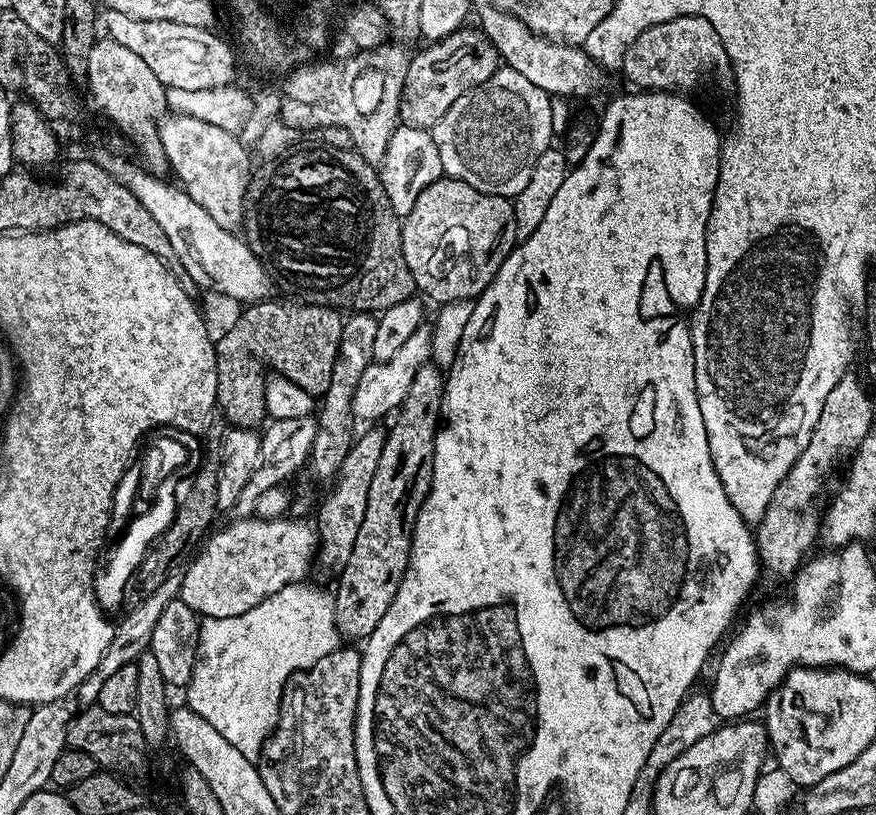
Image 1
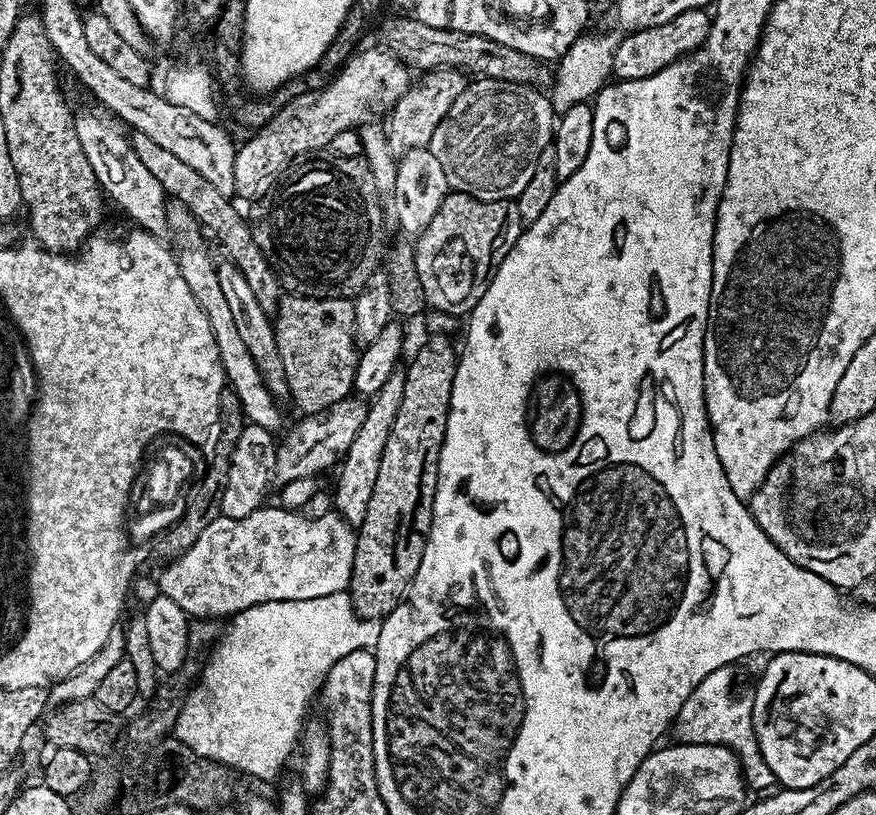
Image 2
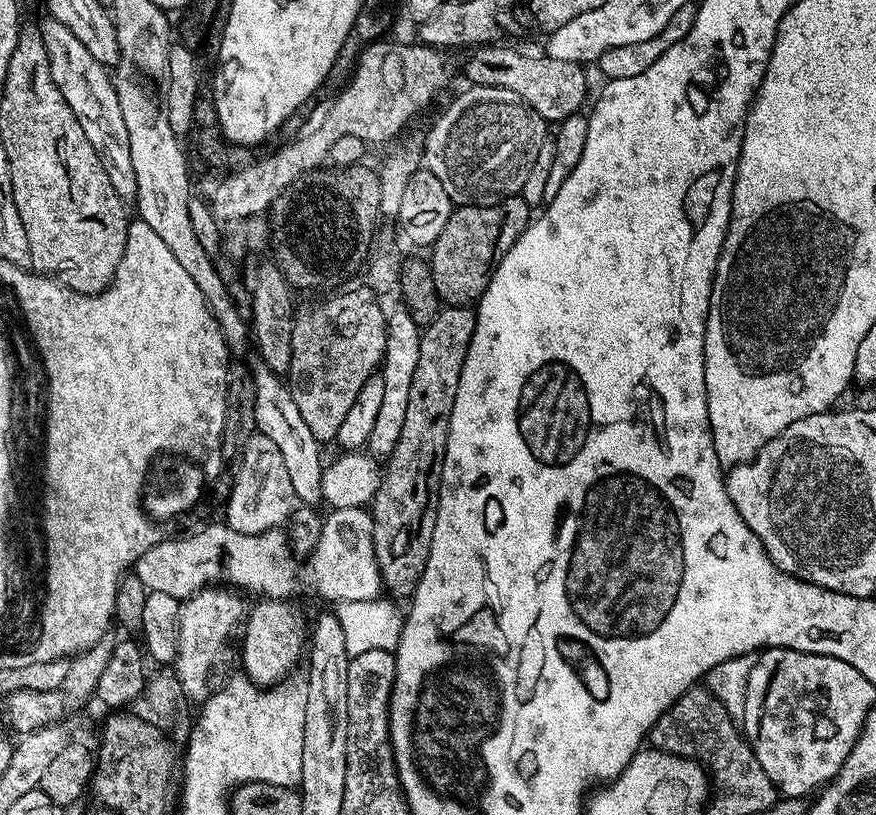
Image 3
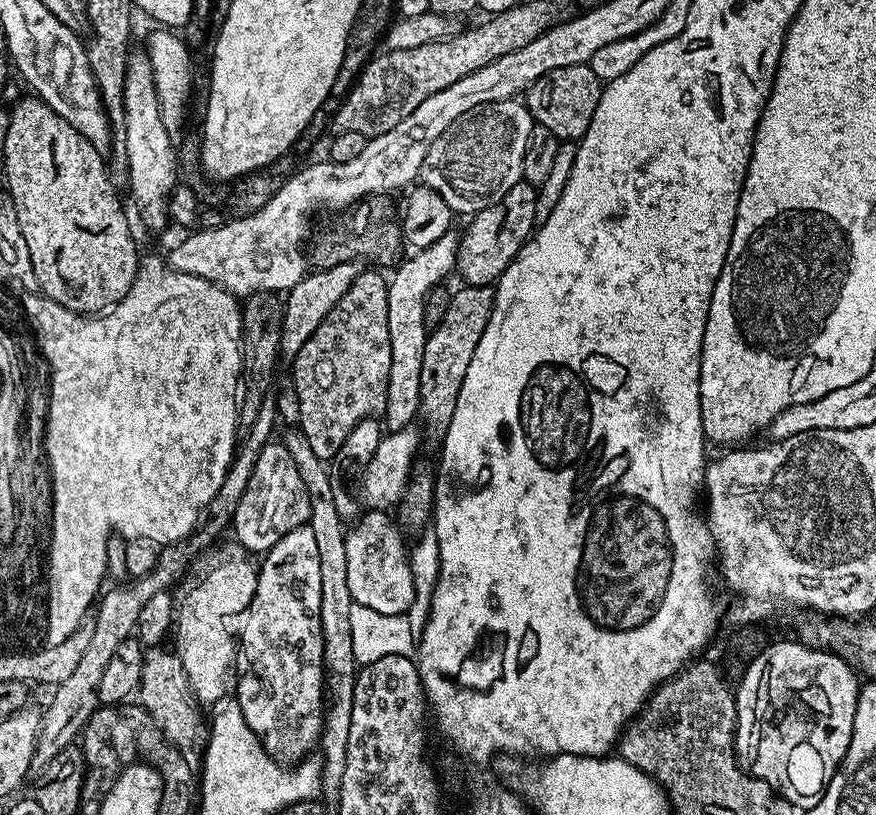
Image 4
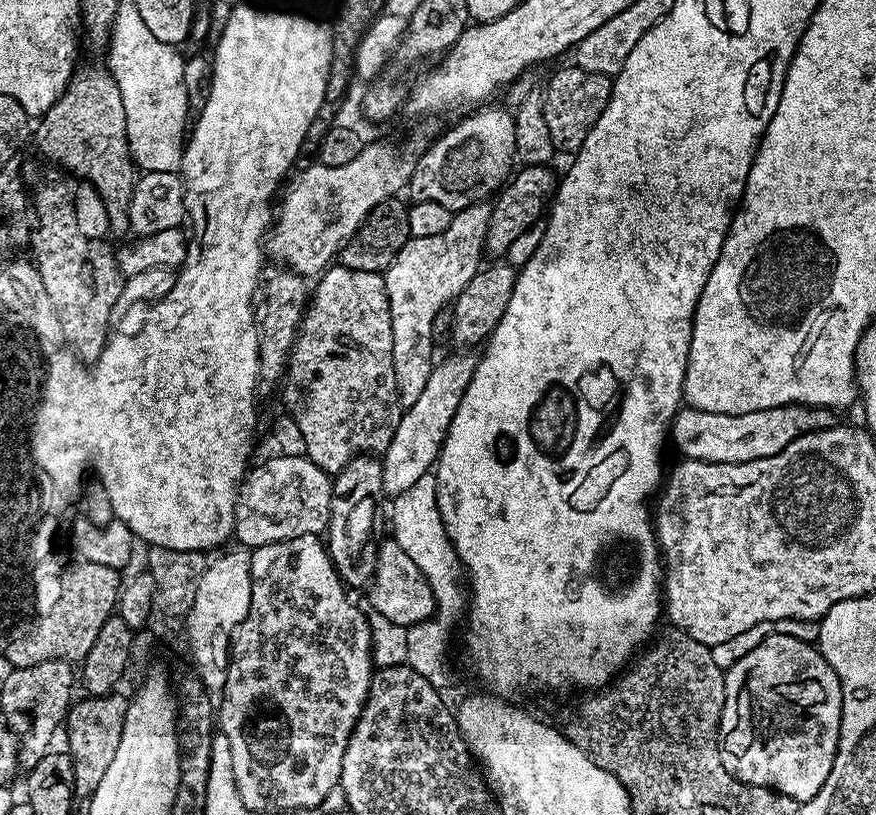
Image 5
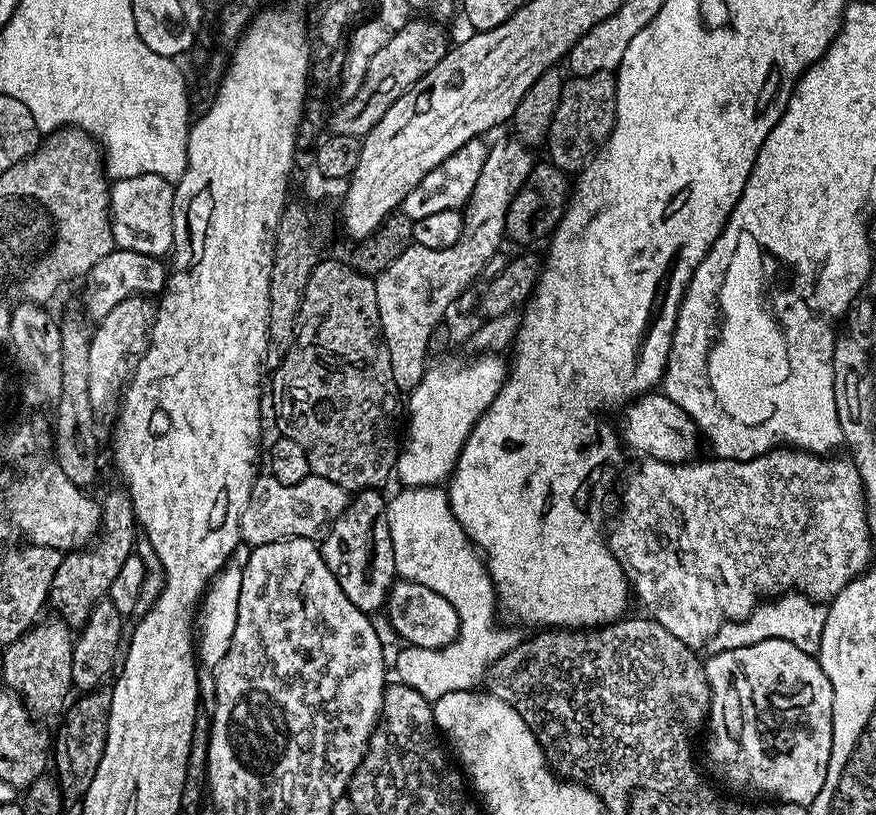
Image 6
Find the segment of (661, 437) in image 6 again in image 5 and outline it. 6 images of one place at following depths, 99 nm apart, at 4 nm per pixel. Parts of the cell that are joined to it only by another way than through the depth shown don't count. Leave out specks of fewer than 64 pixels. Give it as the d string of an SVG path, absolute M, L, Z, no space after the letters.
M803 404L765 406L754 412L737 416L698 410L691 406L681 407L670 425L671 443L676 443L679 454L685 460L701 460L715 464L754 462L758 458L770 458L778 450L786 450L790 442L807 432L818 432L829 427L829 409Z

